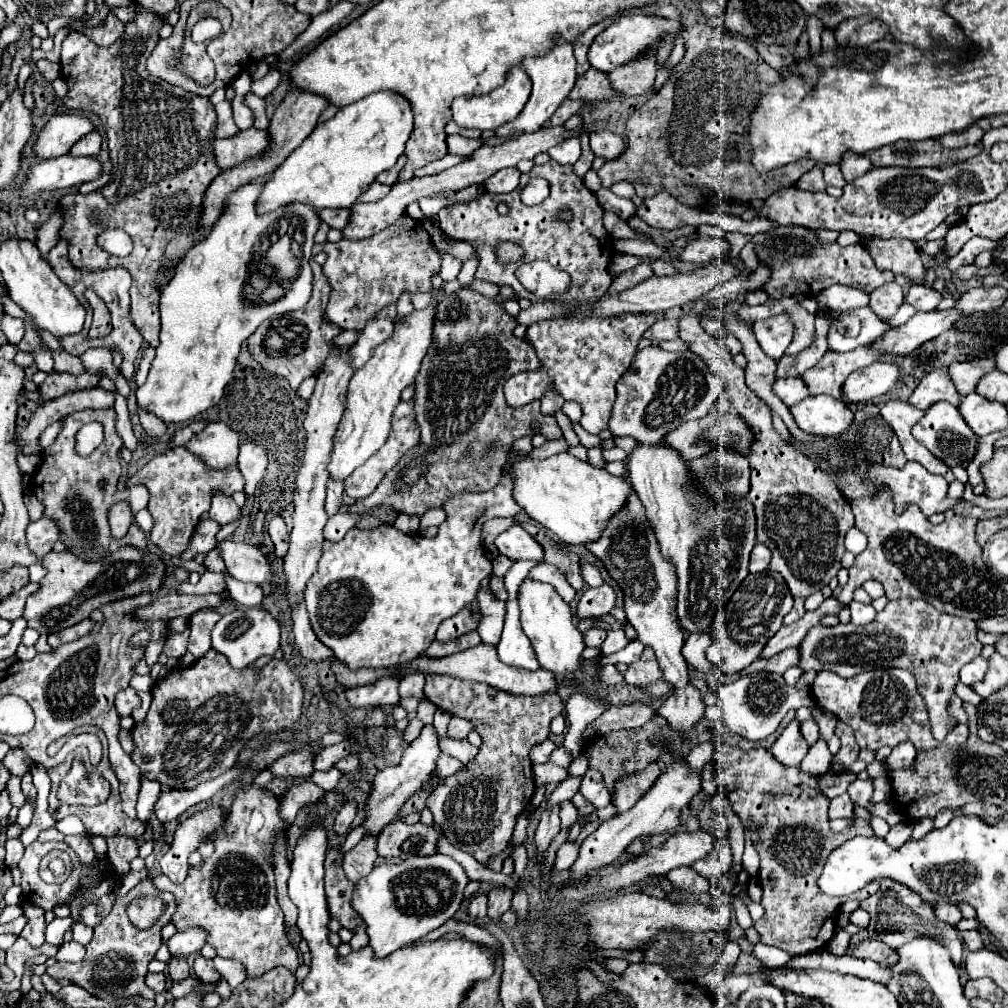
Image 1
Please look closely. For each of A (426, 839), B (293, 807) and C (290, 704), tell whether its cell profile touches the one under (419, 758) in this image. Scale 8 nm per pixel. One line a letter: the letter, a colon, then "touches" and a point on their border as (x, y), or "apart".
A: touches (385, 826)
B: apart
C: apart

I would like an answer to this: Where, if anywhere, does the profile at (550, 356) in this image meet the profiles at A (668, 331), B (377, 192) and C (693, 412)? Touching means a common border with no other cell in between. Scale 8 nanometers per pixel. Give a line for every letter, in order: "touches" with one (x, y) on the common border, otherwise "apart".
A: touches (649, 327)
B: apart
C: touches (615, 388)

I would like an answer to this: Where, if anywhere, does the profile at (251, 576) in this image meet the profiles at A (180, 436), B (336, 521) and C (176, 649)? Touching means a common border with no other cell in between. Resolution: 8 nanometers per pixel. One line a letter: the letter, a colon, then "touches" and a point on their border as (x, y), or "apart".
A: apart
B: apart
C: apart

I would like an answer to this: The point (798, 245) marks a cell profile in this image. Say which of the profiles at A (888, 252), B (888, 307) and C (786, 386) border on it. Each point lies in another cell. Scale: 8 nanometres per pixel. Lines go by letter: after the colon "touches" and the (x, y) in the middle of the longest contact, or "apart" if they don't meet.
A: touches (875, 263)
B: touches (881, 285)
C: apart

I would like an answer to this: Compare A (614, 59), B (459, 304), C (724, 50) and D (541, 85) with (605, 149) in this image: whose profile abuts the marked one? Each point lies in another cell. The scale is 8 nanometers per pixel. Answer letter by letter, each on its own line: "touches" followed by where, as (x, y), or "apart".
A: apart
B: apart
C: touches (618, 156)
D: apart

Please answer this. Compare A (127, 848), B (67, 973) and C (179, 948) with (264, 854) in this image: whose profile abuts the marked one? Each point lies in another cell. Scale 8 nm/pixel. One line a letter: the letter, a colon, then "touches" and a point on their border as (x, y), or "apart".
A: apart
B: touches (169, 892)
C: touches (198, 929)

